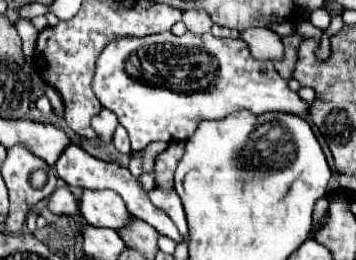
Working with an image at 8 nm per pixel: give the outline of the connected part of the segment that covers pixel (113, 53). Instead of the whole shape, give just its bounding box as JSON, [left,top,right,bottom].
[91,32,307,150]

